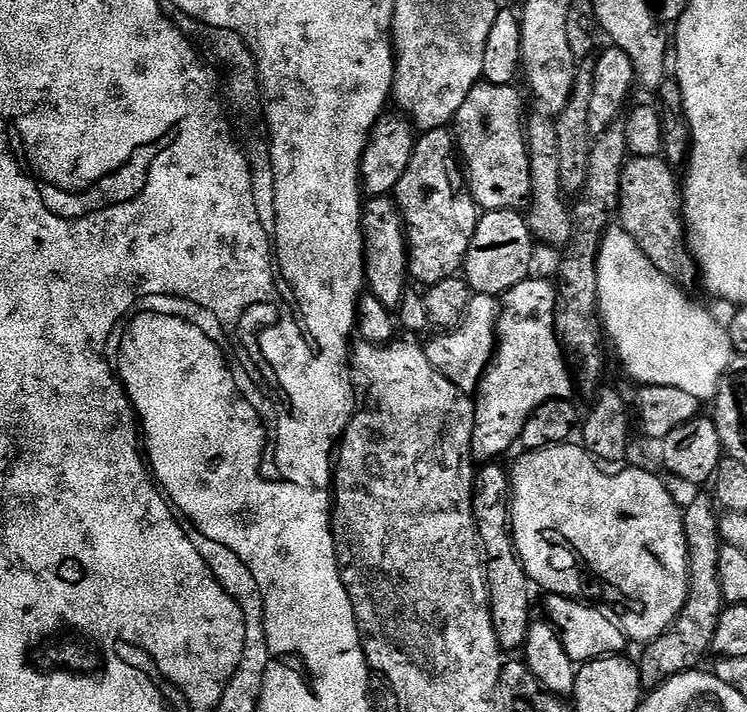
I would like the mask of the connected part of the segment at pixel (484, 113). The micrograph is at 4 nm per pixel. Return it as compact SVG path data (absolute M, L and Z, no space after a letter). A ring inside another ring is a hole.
M481 82L466 94L454 121L458 155L466 169L468 191L484 212L520 210L532 199L526 111L519 87Z

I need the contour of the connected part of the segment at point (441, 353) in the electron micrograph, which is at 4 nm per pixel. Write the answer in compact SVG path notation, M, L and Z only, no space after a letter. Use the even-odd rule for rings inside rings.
M473 293L464 323L425 343L424 349L430 364L464 395L473 395L479 389L480 381L495 355L500 309L497 297Z

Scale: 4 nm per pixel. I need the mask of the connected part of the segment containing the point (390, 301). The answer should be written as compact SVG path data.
M391 195L368 196L363 201L364 214L364 278L367 291L382 306L399 309L404 293L409 291L408 235L404 233L404 216Z

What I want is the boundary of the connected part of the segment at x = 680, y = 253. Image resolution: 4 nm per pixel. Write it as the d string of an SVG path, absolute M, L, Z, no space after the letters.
M663 155L651 156L650 158L632 156L627 161L621 174L618 224L619 227L626 230L626 234L630 234L630 238L634 238L634 242L638 242L642 254L646 254L646 258L650 258L650 262L654 262L654 266L658 266L658 270L662 270L662 274L666 274L681 286L689 286L688 284L694 283L695 280L697 283L698 269L696 261L690 255L686 239L682 184L678 176L672 173L671 167L673 168L673 165Z

